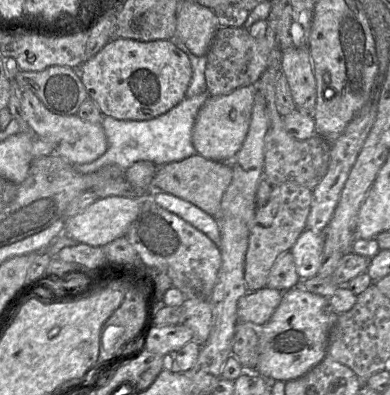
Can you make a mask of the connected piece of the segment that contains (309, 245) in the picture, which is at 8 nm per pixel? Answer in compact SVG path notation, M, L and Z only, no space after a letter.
M305 229L290 249L301 280L315 277L321 265L324 234Z

